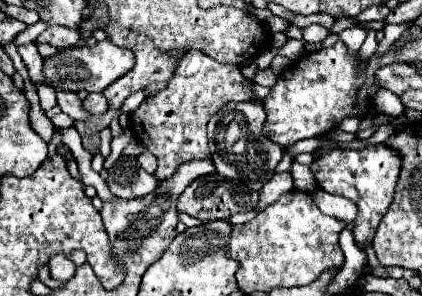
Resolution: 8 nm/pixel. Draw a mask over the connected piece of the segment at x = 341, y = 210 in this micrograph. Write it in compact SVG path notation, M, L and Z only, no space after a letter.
M318 189L312 197L314 197L314 203L318 205L318 209L322 209L322 213L340 217L340 219L346 221L346 223L348 223L348 221L354 221L356 213L358 213L356 205L354 205L350 199L346 199L346 197L330 195L330 193L322 191L322 189Z

